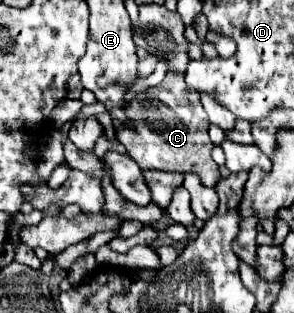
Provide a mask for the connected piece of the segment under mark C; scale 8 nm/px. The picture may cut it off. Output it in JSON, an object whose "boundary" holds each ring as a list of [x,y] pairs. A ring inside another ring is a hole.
{"boundary":[[[178,79],[176,83],[166,81],[164,85],[148,89],[148,95],[146,95],[144,101],[140,101],[140,91],[138,91],[132,97],[130,107],[126,109],[126,117],[130,119],[130,127],[126,127],[126,123],[122,123],[118,127],[116,139],[128,149],[128,155],[140,165],[140,169],[196,173],[202,179],[202,183],[206,183],[206,187],[214,187],[218,183],[218,179],[222,179],[222,177],[220,177],[218,165],[212,159],[212,147],[214,145],[212,145],[210,137],[208,137],[208,117],[204,112],[204,107],[198,101],[198,93],[196,93],[196,99],[192,97],[192,93],[196,93],[196,91],[186,87],[186,83],[182,79]]]}

